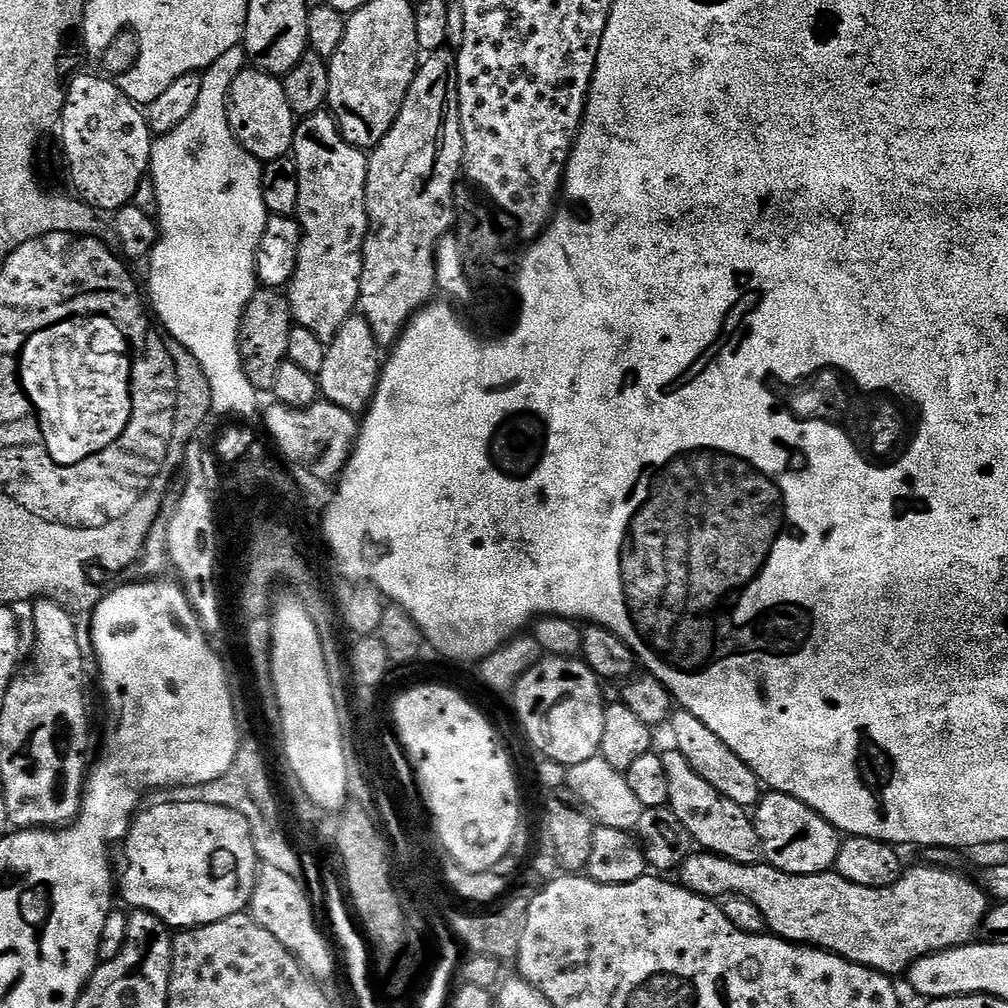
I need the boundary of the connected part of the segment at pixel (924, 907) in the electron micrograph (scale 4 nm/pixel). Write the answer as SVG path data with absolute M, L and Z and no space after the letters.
M703 850L697 851L695 854L688 857L684 861L682 867L678 872L679 883L684 887L689 888L691 892L697 892L699 896L706 896L709 898L721 898L720 896L741 896L744 900L749 900L754 907L760 911L762 919L768 923L767 931L773 936L780 937L781 940L790 940L793 944L801 946L811 946L821 949L826 952L834 952L838 956L843 956L852 964L861 964L867 968L872 968L876 972L883 972L884 975L893 978L907 973L912 964L918 962L922 958L932 956L935 952L945 952L951 948L960 948L963 944L971 944L977 939L976 931L979 933L984 927L984 920L990 911L990 897L979 883L976 884L968 876L963 876L962 873L956 872L952 868L942 868L939 866L923 866L924 868L912 868L903 873L896 883L886 886L885 888L871 888L870 886L858 886L854 882L850 882L846 878L842 878L839 874L831 870L829 872L818 873L814 876L795 876L790 873L783 873L782 870L772 867L767 862L758 864L739 864L733 860L727 860L725 856L715 856L713 852L706 852Z

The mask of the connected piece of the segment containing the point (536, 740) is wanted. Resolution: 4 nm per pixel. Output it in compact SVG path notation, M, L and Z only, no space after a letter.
M545 655L536 665L521 675L510 699L516 703L516 716L520 719L529 742L541 752L539 755L543 759L571 766L586 762L599 753L606 707L606 699L604 700L600 683L602 683L601 677L588 663L571 656Z

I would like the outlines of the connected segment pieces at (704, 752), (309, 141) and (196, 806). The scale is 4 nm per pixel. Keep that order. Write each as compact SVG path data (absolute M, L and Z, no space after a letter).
M683 710L673 711L671 724L672 736L676 739L675 751L683 754L694 771L706 782L710 782L710 786L714 786L718 794L730 798L730 802L738 807L745 810L755 809L762 797L762 785L754 770L750 770L750 766L746 766L746 762L742 762L742 758L738 758L738 754L734 754L734 750L730 750L730 746L726 746L726 742L722 742L722 738L718 738L714 730L710 730L710 726L698 722L694 714Z
M327 110L297 123L291 155L298 170L295 219L300 221L301 237L298 262L286 295L293 321L328 346L341 335L340 327L352 311L357 311L360 299L364 240L368 237L368 156L365 149L355 148L340 139L340 127Z
M199 798L146 808L137 811L128 827L128 835L122 841L124 873L118 876L118 892L124 895L129 904L127 907L162 918L162 922L172 930L201 928L227 916L241 915L251 905L258 875L255 842L250 822L243 811L207 805Z

